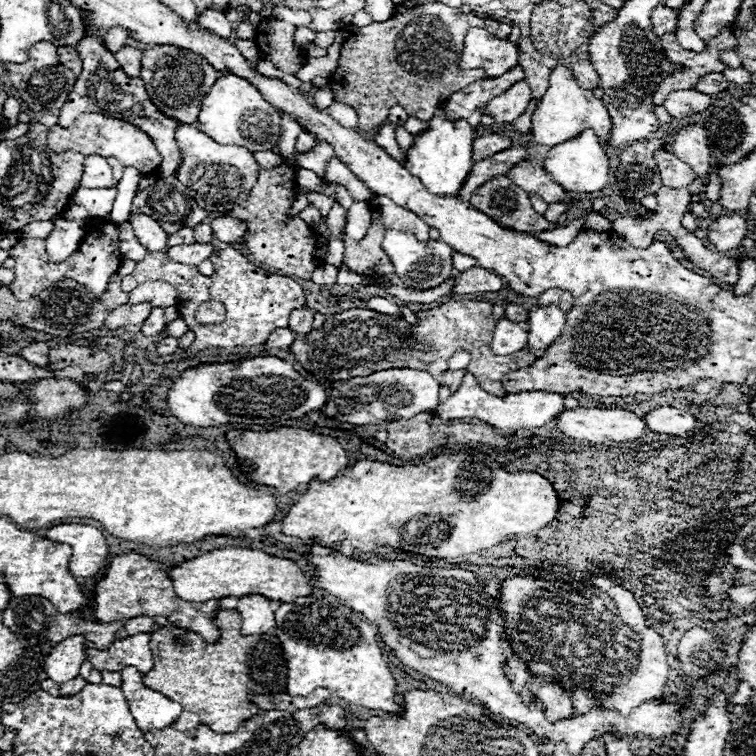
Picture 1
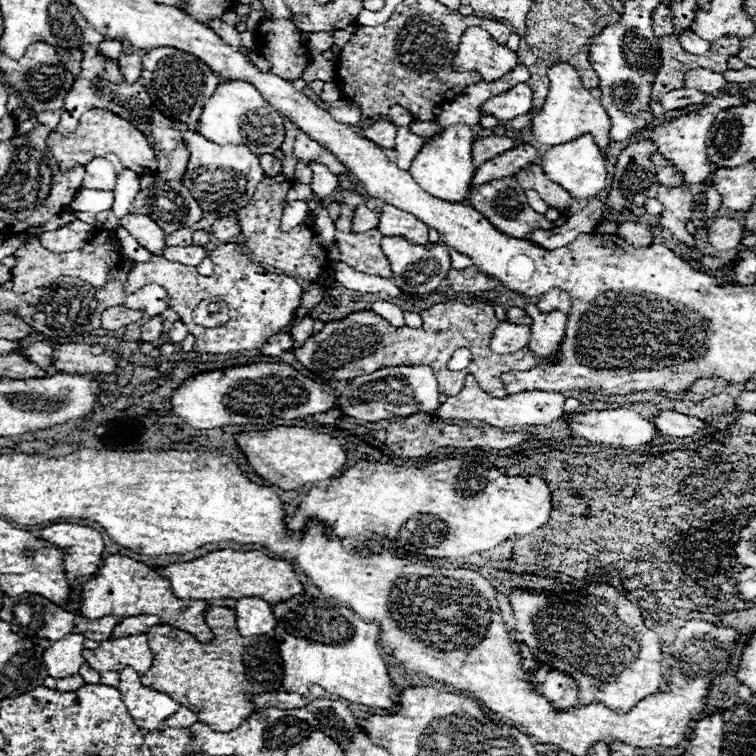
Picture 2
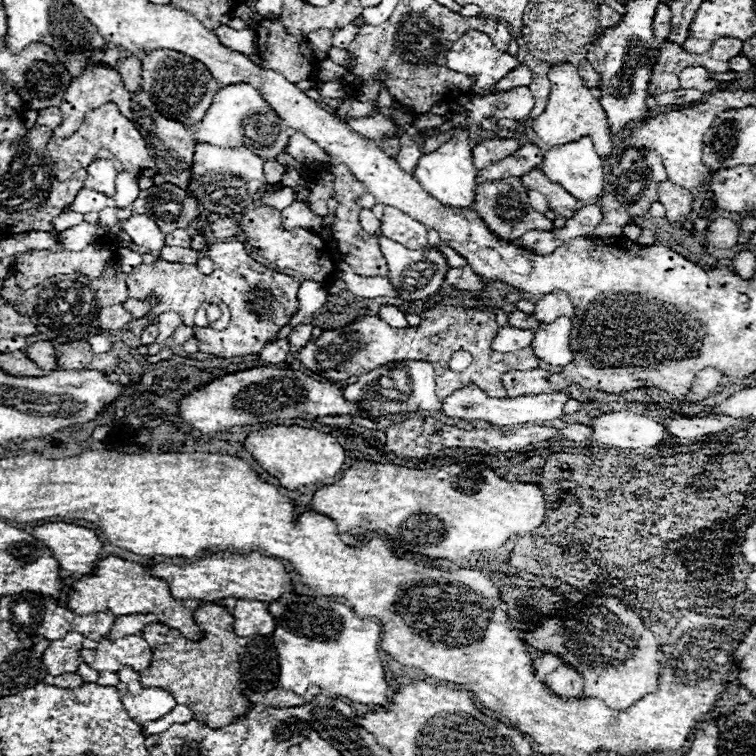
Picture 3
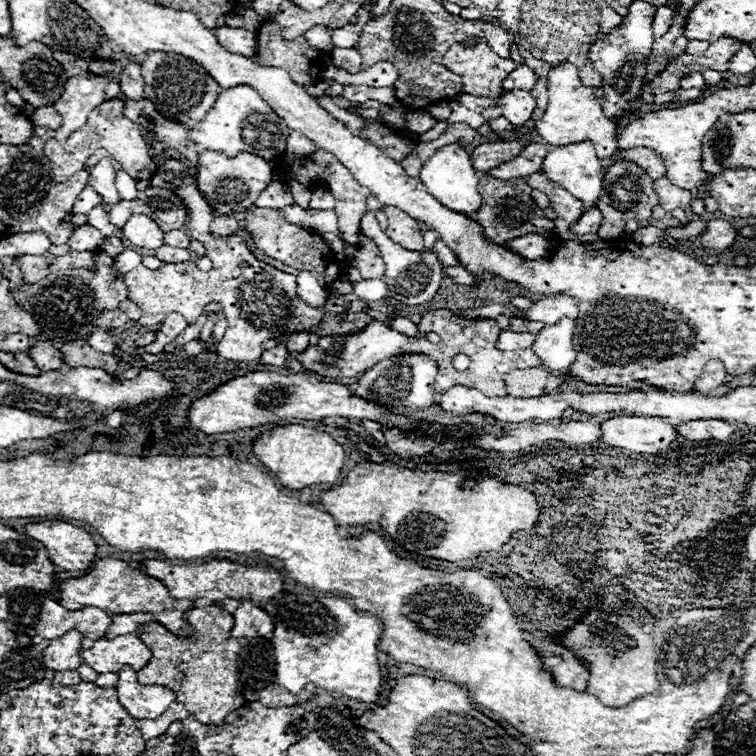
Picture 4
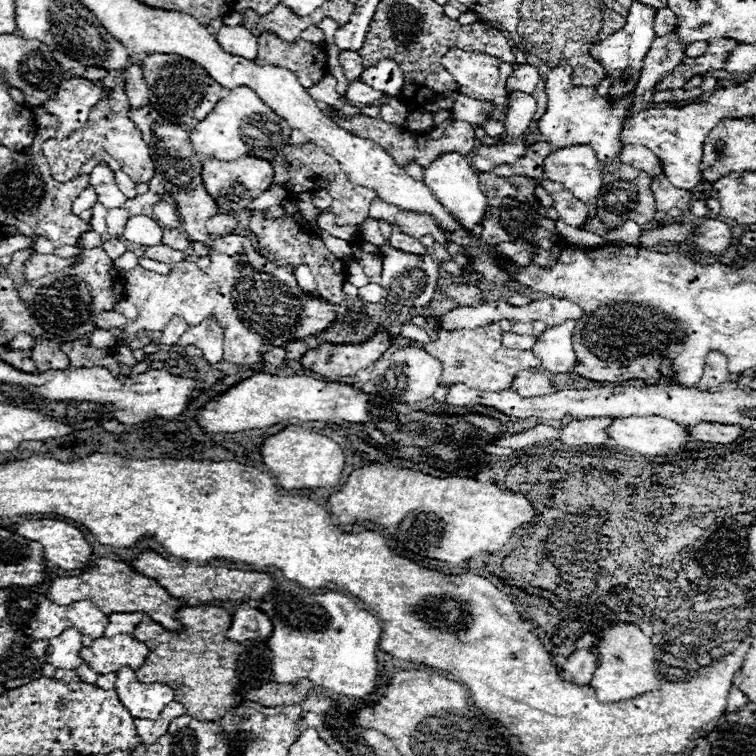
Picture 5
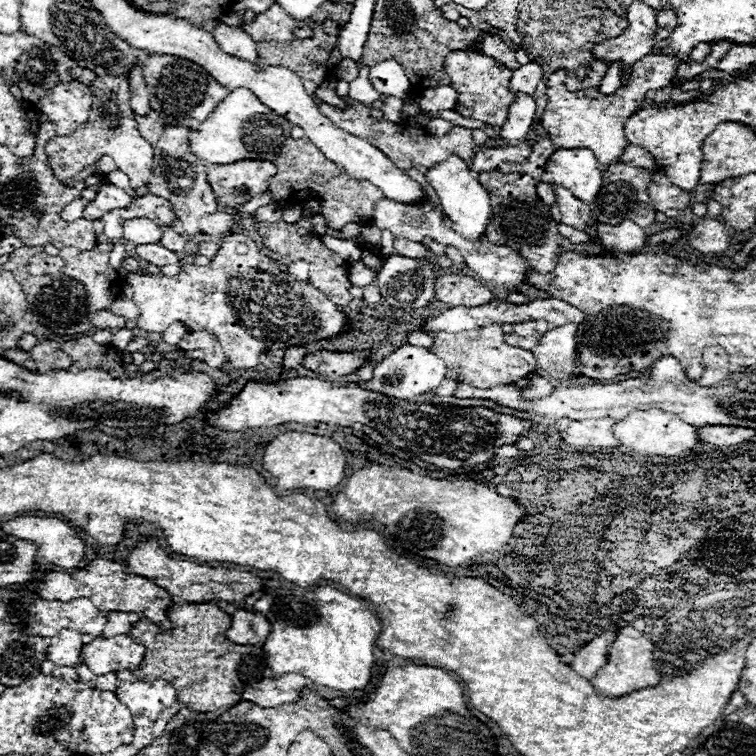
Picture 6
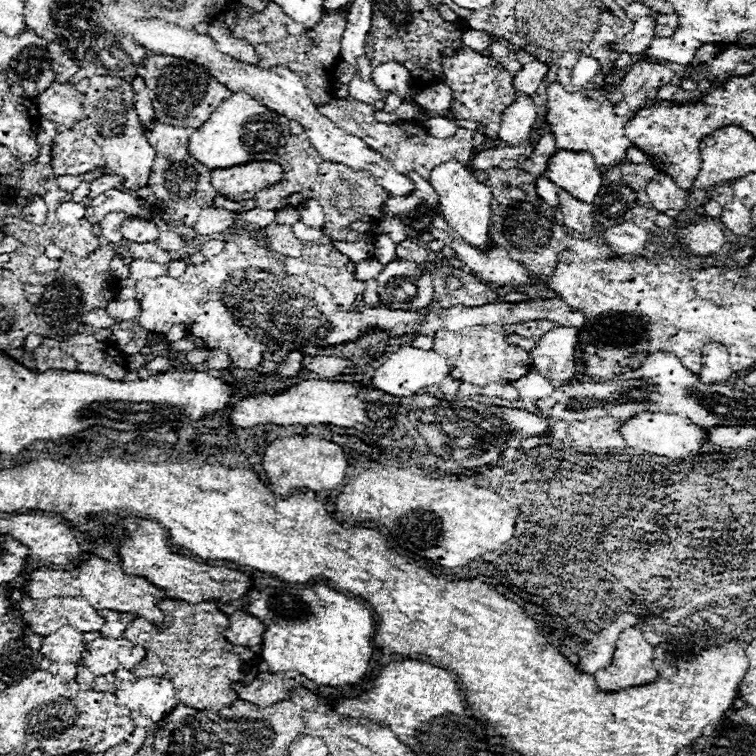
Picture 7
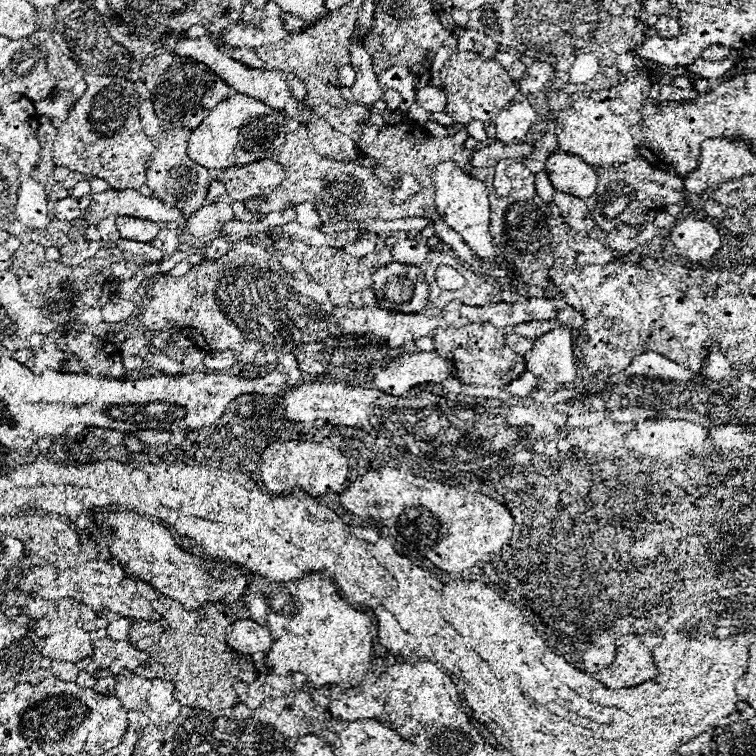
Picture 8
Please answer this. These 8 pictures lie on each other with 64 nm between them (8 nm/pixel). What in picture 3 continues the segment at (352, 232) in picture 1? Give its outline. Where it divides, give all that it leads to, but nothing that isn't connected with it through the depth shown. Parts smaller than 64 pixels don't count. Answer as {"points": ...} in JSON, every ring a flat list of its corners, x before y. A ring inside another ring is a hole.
{"points":[[363,209,360,212,360,226,369,234,376,234,380,240,380,249,386,264,388,264,388,280,392,284,392,288,396,290,398,298,406,300,406,302,416,302,416,300,426,300,432,294,438,292,438,288,444,282,448,264,444,260,444,256,436,250,436,248,424,248,424,250,408,250,402,244,398,244,380,233,380,221,370,209]]}

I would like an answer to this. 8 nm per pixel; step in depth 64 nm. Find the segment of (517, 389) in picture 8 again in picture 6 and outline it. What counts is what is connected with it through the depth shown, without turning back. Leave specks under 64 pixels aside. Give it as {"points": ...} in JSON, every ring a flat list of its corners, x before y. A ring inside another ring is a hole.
{"points":[[532,372,532,376,530,376,530,386,524,388,524,390,520,390,520,396,526,398,526,400,538,400,538,398,548,396,552,390,554,390,554,386,552,386,544,376]]}

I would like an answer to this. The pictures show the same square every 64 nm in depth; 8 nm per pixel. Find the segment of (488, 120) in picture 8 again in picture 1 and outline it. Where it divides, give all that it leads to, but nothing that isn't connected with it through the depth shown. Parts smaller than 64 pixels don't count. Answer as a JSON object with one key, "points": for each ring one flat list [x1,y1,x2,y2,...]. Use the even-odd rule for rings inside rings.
{"points":[[470,28,464,38,460,68,482,68,486,78,498,78,518,64,518,46,508,40,498,40,482,28]]}

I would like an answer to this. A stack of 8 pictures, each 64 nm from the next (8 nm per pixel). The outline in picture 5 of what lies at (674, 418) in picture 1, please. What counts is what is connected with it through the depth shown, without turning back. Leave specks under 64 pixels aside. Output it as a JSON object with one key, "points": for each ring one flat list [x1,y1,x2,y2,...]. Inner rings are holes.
{"points":[[700,422,690,430,692,440,702,440,702,442,714,442,714,444,730,444,736,442,744,430,740,426,730,426,730,424,714,424,714,422]]}

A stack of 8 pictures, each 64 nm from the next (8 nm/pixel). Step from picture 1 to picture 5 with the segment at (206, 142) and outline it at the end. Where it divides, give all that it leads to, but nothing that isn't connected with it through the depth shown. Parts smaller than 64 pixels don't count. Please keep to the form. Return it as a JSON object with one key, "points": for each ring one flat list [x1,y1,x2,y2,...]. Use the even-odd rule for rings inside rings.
{"points":[[240,156,234,162,220,162,220,160,204,160,204,186,212,194,218,204,220,212,230,210,244,210,246,204,258,198,264,190,270,188,274,176,274,168,270,162,252,156]]}

